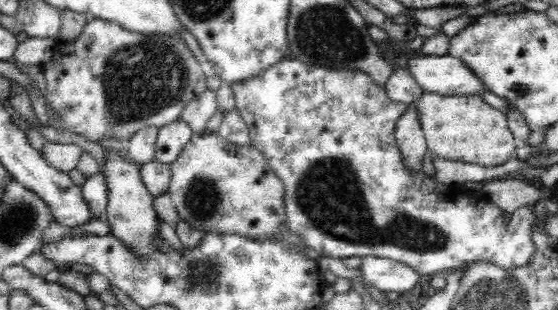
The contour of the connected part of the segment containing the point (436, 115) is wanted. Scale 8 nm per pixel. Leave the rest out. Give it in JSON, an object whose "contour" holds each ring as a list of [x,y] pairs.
{"contour":[[[427,91],[421,94],[415,109],[427,149],[436,157],[491,168],[515,156],[517,143],[507,127],[505,113],[487,105],[479,95],[451,96]]]}

